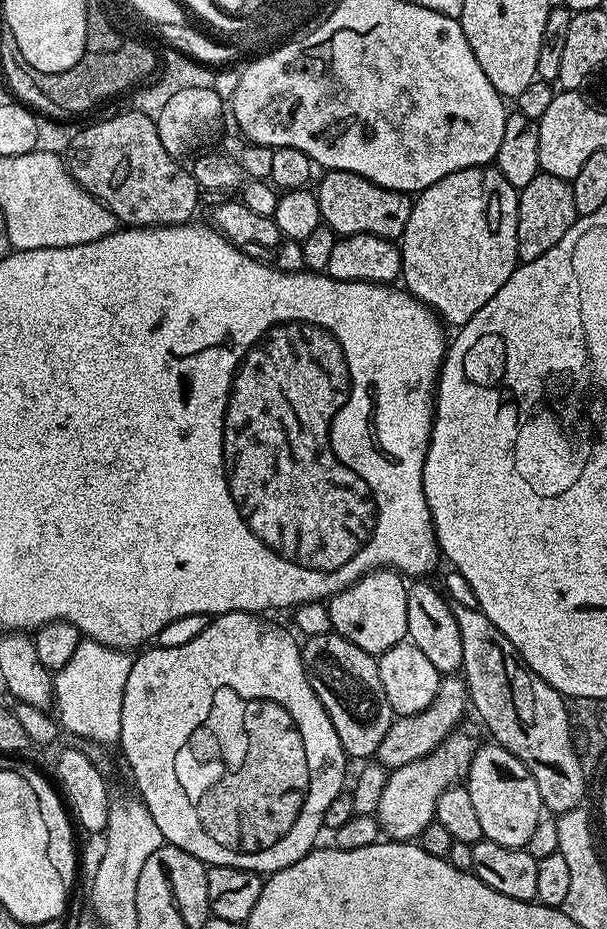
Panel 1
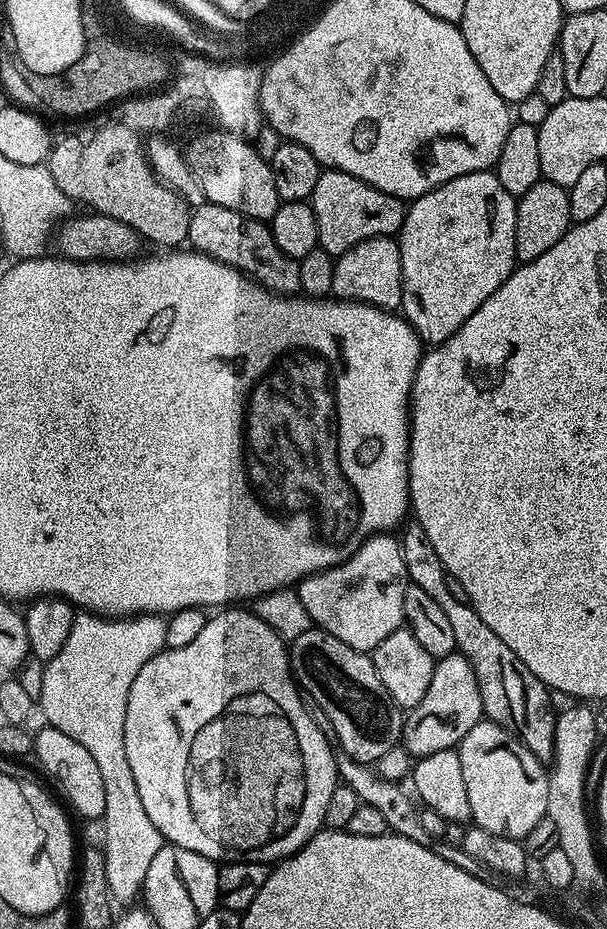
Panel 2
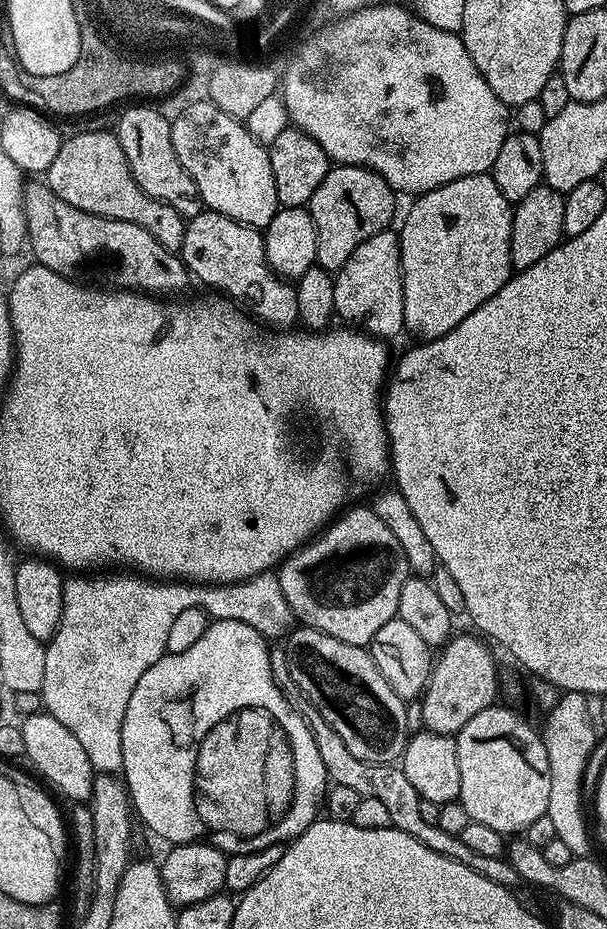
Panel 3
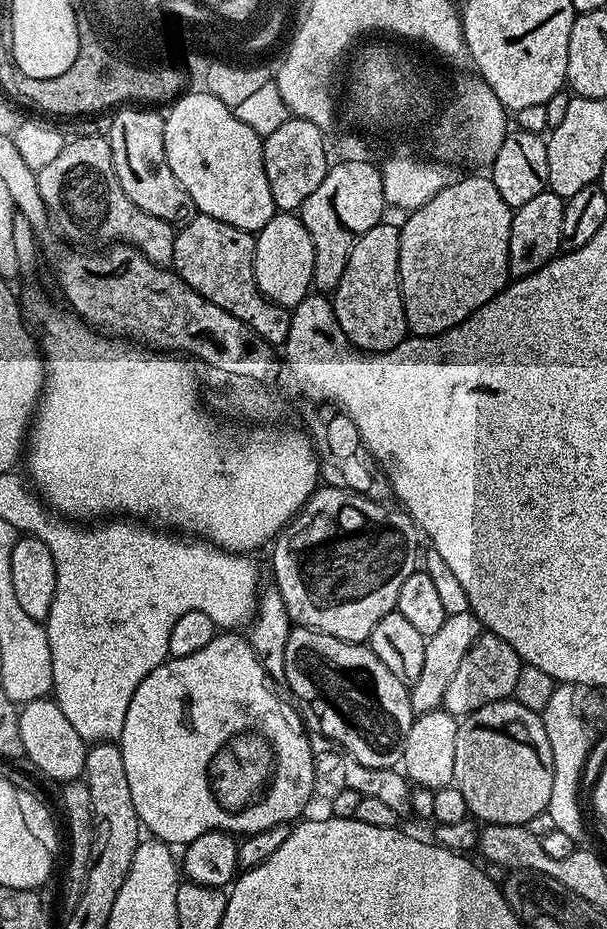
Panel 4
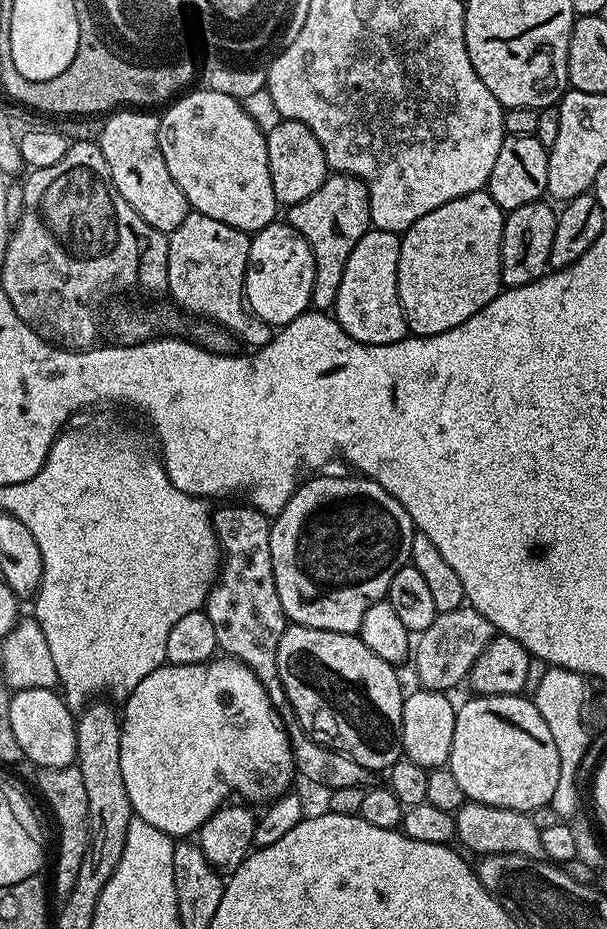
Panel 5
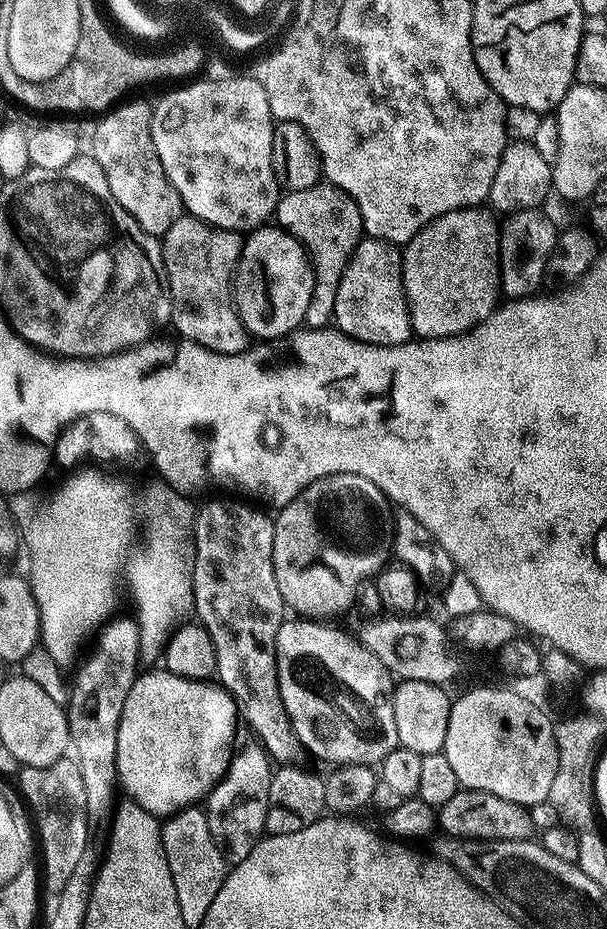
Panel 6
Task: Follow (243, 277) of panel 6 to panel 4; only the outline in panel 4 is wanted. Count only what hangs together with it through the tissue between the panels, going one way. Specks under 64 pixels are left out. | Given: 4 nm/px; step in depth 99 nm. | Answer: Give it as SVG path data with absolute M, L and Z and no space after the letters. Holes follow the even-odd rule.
M277 211L276 215L255 233L256 249L254 250L254 278L258 282L258 290L266 298L270 298L283 308L293 309L302 298L306 298L313 291L312 275L314 274L314 242L300 220L299 215L290 212Z

